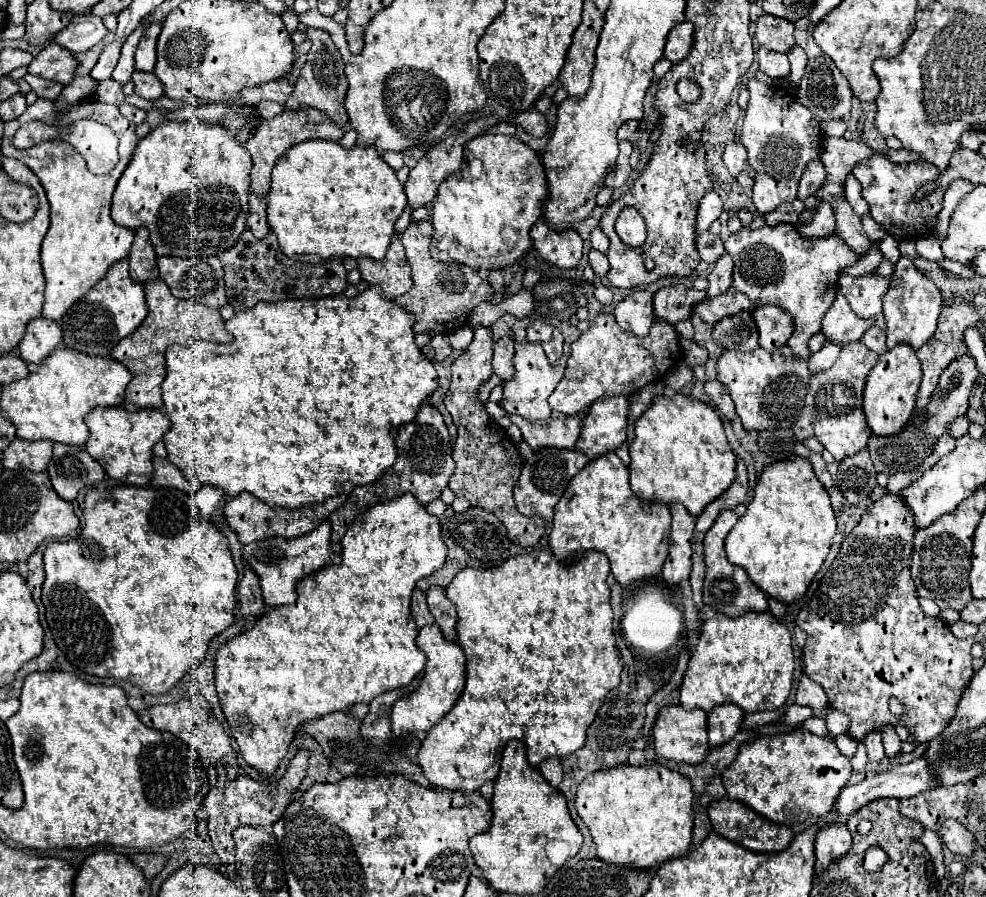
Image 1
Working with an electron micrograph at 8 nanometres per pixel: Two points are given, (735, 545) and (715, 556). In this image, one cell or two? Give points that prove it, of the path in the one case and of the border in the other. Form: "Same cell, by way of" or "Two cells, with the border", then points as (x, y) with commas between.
Two cells, with the border (739, 517), (738, 523), (728, 532), (725, 539), (727, 557), (732, 564), (737, 564), (746, 570), (750, 580), (764, 592)

